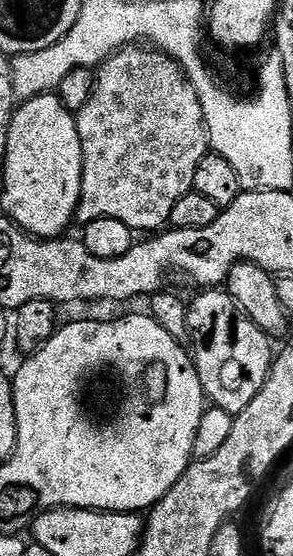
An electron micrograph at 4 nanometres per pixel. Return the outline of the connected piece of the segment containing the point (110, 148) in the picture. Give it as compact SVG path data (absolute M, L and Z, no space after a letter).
M128 45L124 47L123 50L109 56L98 68L93 93L89 101L85 101L85 105L75 115L75 124L77 133L81 137L81 149L83 150L83 184L75 219L80 224L85 224L89 221L97 221L97 217L113 217L113 221L122 221L136 233L142 233L142 231L147 231L143 233L155 233L166 228L171 222L173 205L177 205L177 201L181 201L181 197L185 197L185 193L193 189L193 173L197 173L197 165L201 165L201 157L209 153L205 113L201 109L201 101L198 93L195 92L195 86L187 78L183 68L170 55L165 55L162 51L154 50L150 46Z

